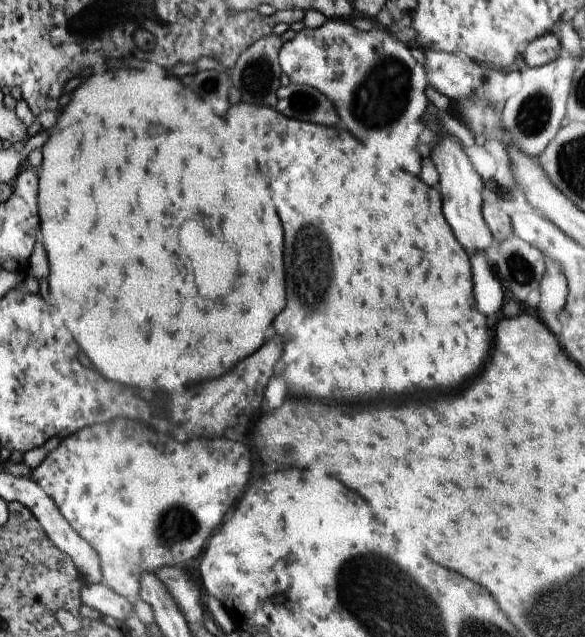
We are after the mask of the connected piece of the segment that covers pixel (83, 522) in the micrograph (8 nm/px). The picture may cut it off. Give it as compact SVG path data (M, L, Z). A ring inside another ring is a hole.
M115 418L113 421L104 424L90 425L76 431L73 435L61 439L58 447L49 452L45 460L37 468L32 469L32 479L43 489L51 499L57 504L61 515L70 523L70 526L98 553L100 559L101 583L110 587L115 593L122 595L133 604L133 601L140 595L140 575L143 572L153 572L161 566L183 566L187 561L193 565L197 563L197 555L201 549L205 549L205 541L211 537L215 527L223 521L227 509L239 499L239 495L247 489L251 477L251 459L249 459L249 449L243 443L235 443L229 439L189 439L189 445L179 445L175 439L165 437L151 427L137 423L130 419Z

